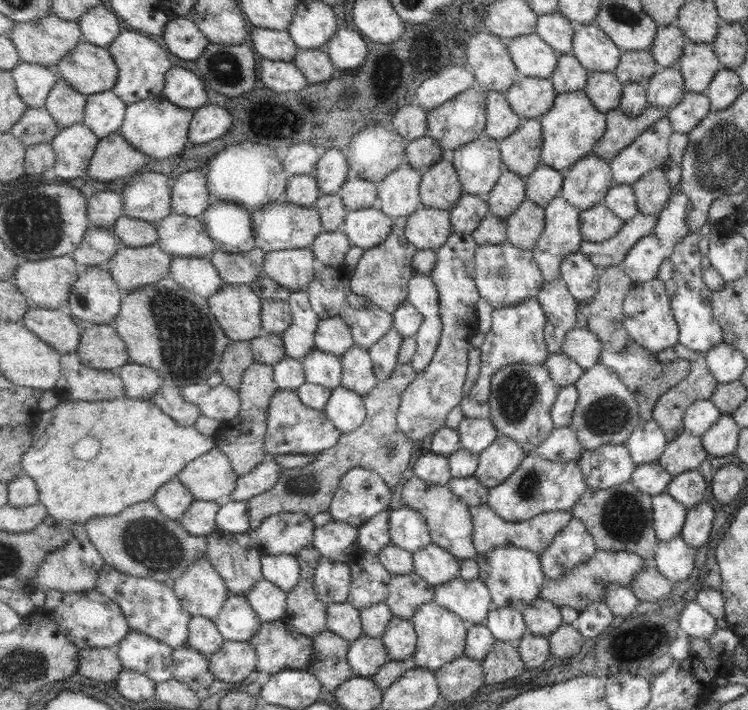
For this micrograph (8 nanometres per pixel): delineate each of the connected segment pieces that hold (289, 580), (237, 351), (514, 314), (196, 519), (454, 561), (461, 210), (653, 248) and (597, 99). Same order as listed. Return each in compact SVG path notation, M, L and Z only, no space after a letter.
M262 555L264 578L291 592L301 580L301 565L296 555Z
M232 341L225 351L218 372L231 388L239 389L244 379L245 371L256 362L250 341Z
M538 298L527 299L522 303L503 308L497 308L493 313L493 326L482 345L482 367L479 380L474 383L469 394L464 395L460 406L464 408L466 417L490 419L492 408L488 400L492 395L492 384L495 375L510 364L524 362L525 364L544 364L550 357L545 328L548 317Z
M195 500L192 502L192 506L184 514L181 524L190 533L197 536L204 536L211 534L217 530L216 516L221 510L221 505L216 502L209 502L206 500Z
M433 542L414 552L414 572L425 577L434 587L459 577L461 565L462 559Z
M465 192L450 213L452 214L453 231L472 234L490 215L490 207L486 197L474 196Z
M673 194L672 203L670 208L666 209L660 216L660 223L657 226L655 234L644 236L640 243L633 246L632 251L621 266L628 272L628 275L637 283L649 282L650 280L657 279L659 276L659 268L665 263L665 260L671 258L675 244L684 237L690 234L685 226L686 206L688 200L681 194Z
M615 71L593 72L585 92L601 112L607 113L620 106L624 85Z

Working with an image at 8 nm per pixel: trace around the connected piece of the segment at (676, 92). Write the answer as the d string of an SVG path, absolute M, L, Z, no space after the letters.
M676 66L660 67L647 84L647 89L650 106L672 109L685 93L680 69Z

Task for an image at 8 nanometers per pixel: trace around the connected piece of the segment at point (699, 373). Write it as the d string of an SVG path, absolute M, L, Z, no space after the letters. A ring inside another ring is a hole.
M677 343L671 348L659 351L656 353L656 356L663 363L672 363L677 359L683 359L686 360L690 366L687 376L681 379L675 387L669 392L666 392L658 400L654 410L654 419L661 425L661 428L664 428L665 434L668 436L668 442L671 443L680 435L680 432L684 430L684 411L687 410L691 403L695 403L696 400L707 400L715 390L717 382L712 373L708 371L704 353L695 352L693 349L685 348L685 345Z

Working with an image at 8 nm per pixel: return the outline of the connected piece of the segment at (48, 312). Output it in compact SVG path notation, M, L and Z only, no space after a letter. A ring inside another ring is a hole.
M33 307L21 322L62 355L78 352L82 332L65 310Z

